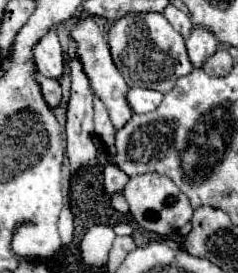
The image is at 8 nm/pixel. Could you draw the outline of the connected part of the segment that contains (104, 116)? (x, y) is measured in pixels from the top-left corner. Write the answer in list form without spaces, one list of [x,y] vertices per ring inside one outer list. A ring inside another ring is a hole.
[[[94,97],[94,129],[96,129],[96,135],[102,137],[106,147],[114,145],[114,133],[116,131],[110,123],[110,115],[106,111],[106,105],[98,97]]]

